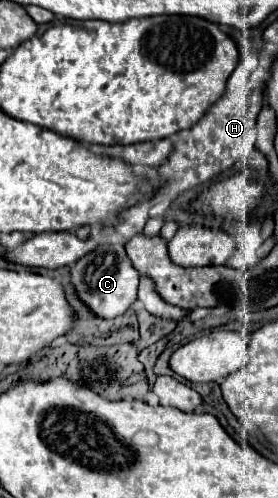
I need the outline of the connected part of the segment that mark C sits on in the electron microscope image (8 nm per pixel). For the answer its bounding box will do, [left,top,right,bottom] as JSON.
[71,245,139,319]

